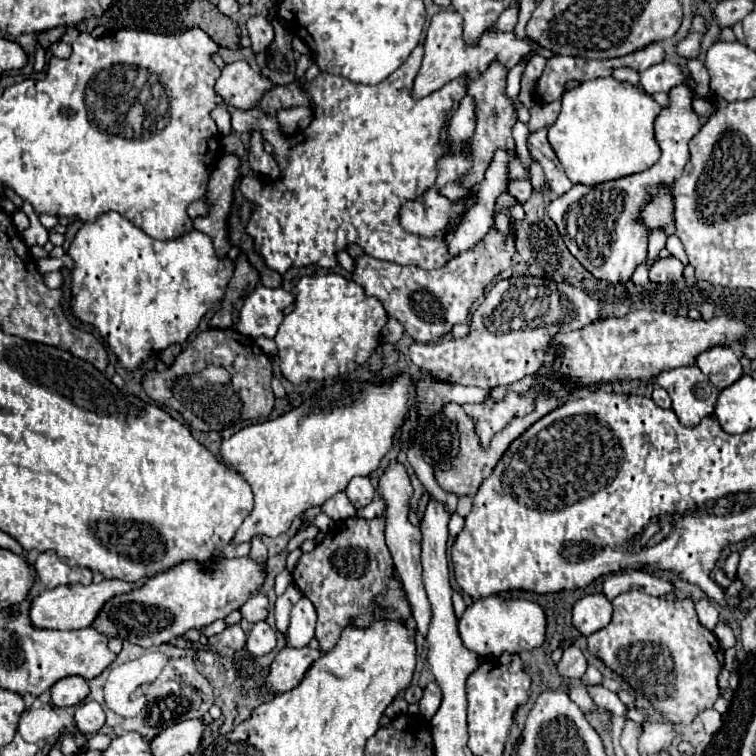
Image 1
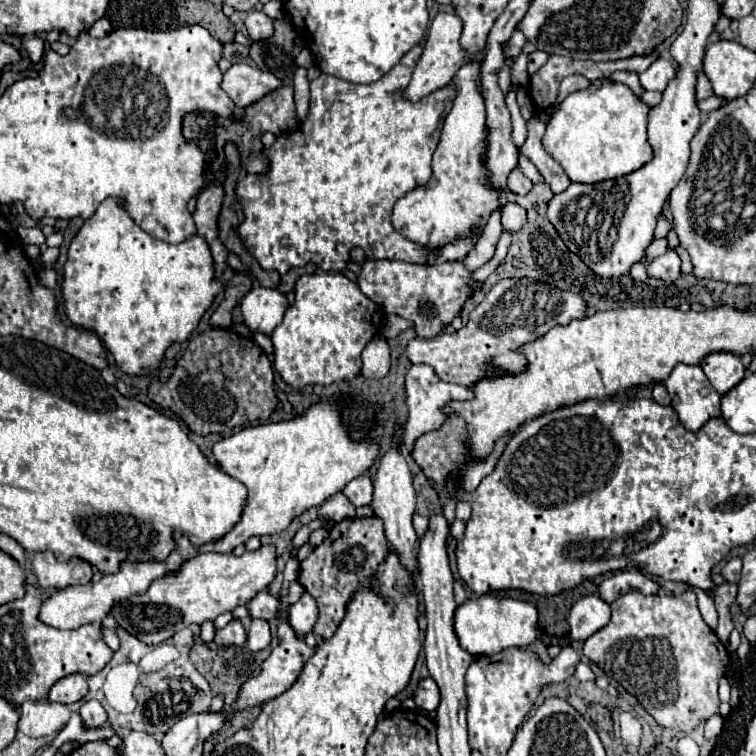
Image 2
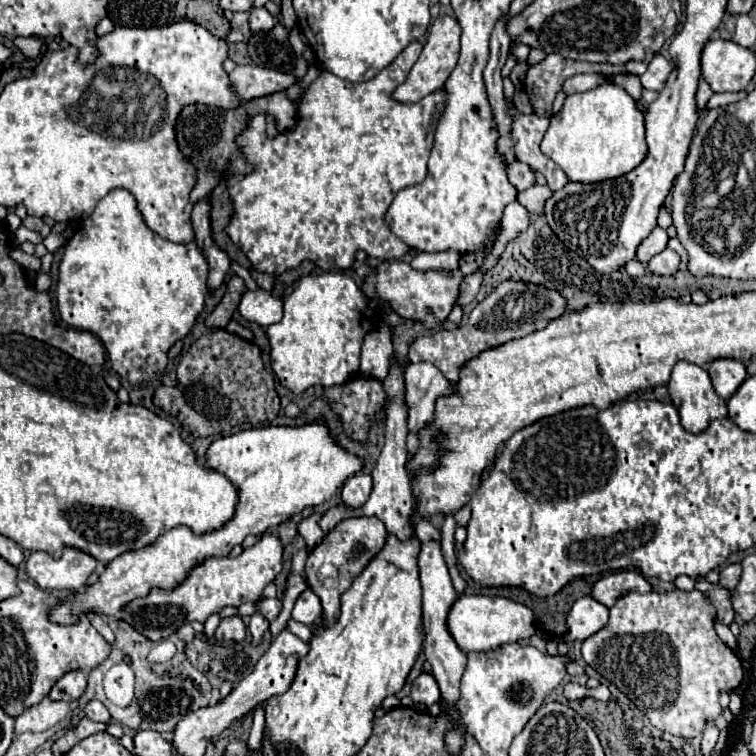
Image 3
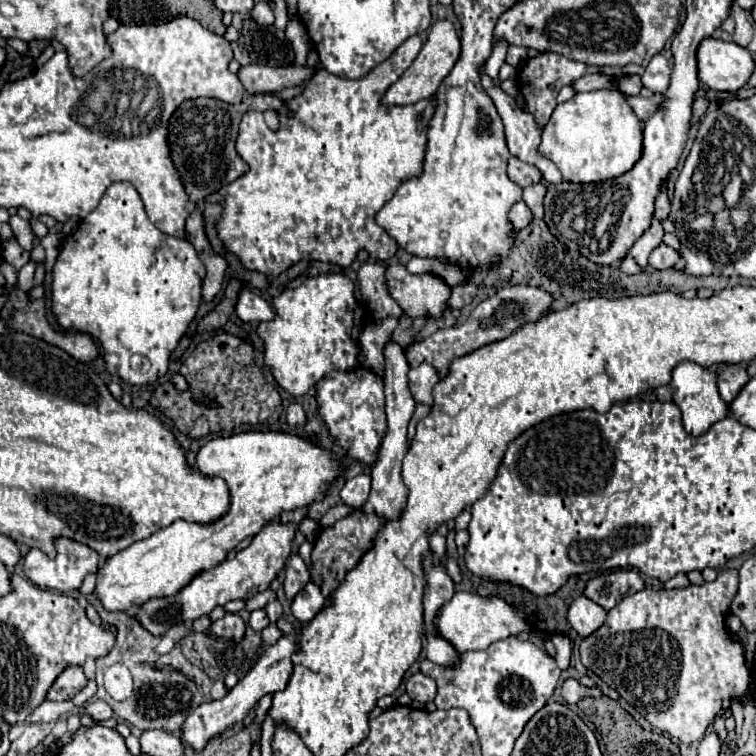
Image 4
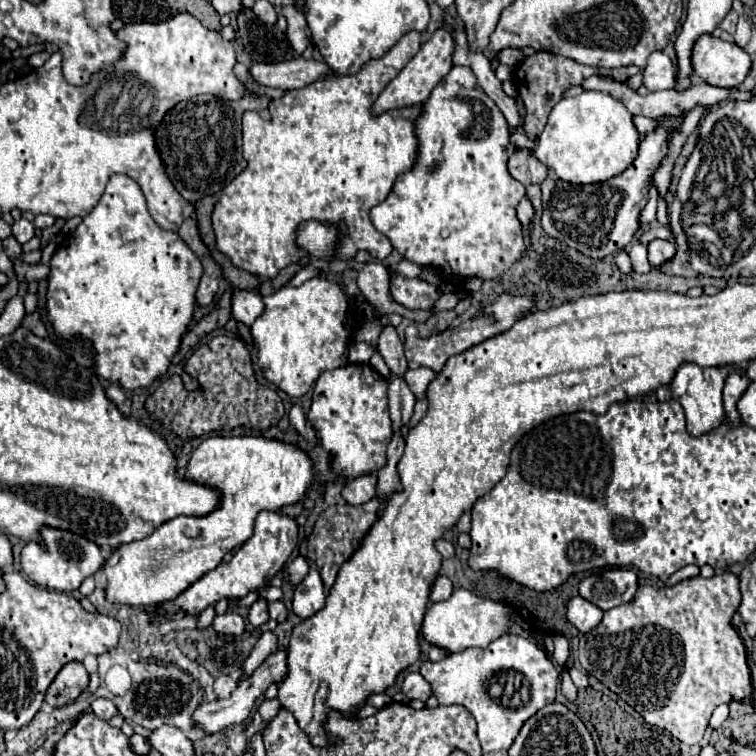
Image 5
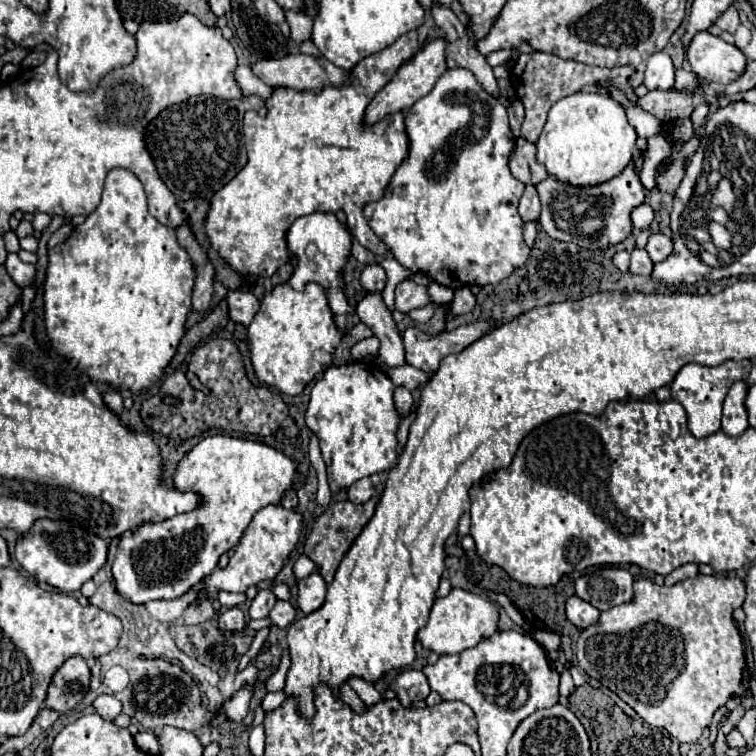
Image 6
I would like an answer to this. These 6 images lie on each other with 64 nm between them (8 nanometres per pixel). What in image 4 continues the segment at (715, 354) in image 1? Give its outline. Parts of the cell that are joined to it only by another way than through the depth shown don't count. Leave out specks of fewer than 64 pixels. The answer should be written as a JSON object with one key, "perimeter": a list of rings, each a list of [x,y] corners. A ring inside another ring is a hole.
{"perimeter":[[[728,364],[726,368],[718,370],[718,390],[720,390],[722,400],[730,406],[748,380],[750,376],[746,374],[746,368],[738,364]]]}

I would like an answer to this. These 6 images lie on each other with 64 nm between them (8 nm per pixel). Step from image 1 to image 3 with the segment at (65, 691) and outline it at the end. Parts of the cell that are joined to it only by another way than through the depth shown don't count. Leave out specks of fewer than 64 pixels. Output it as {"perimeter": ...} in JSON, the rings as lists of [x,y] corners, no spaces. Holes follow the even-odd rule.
{"perimeter":[[[70,670],[66,672],[50,690],[50,700],[64,700],[70,702],[74,698],[80,698],[86,692],[86,676],[82,670]]]}

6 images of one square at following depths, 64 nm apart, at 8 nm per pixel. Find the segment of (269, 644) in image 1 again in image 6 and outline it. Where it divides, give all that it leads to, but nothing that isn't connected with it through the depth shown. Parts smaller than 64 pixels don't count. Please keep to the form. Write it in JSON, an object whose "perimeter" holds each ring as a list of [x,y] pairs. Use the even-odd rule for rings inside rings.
{"perimeter":[[[268,588],[268,590],[258,590],[256,598],[254,598],[252,604],[250,604],[250,618],[254,618],[254,620],[266,618],[266,616],[270,614],[274,602],[276,602],[276,596],[272,594],[270,588]]]}

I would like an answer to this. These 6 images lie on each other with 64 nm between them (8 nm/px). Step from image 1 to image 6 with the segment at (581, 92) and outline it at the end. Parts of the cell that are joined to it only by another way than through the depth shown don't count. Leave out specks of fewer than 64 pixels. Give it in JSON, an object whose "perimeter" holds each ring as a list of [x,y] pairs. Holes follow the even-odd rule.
{"perimeter":[[[578,92],[558,100],[536,142],[538,162],[550,176],[572,186],[594,186],[618,176],[632,160],[636,130],[628,124],[624,108],[606,96]]]}

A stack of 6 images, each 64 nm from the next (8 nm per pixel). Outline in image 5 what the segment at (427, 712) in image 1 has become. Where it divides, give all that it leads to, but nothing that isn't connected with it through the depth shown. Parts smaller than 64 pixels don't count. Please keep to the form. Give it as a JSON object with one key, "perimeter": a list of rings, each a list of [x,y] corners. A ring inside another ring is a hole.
{"perimeter":[[[410,672],[410,674],[406,674],[400,692],[402,692],[408,700],[414,700],[414,698],[416,698],[416,700],[422,700],[422,702],[426,702],[426,700],[430,698],[430,694],[432,694],[430,684],[422,678],[420,672]]]}

